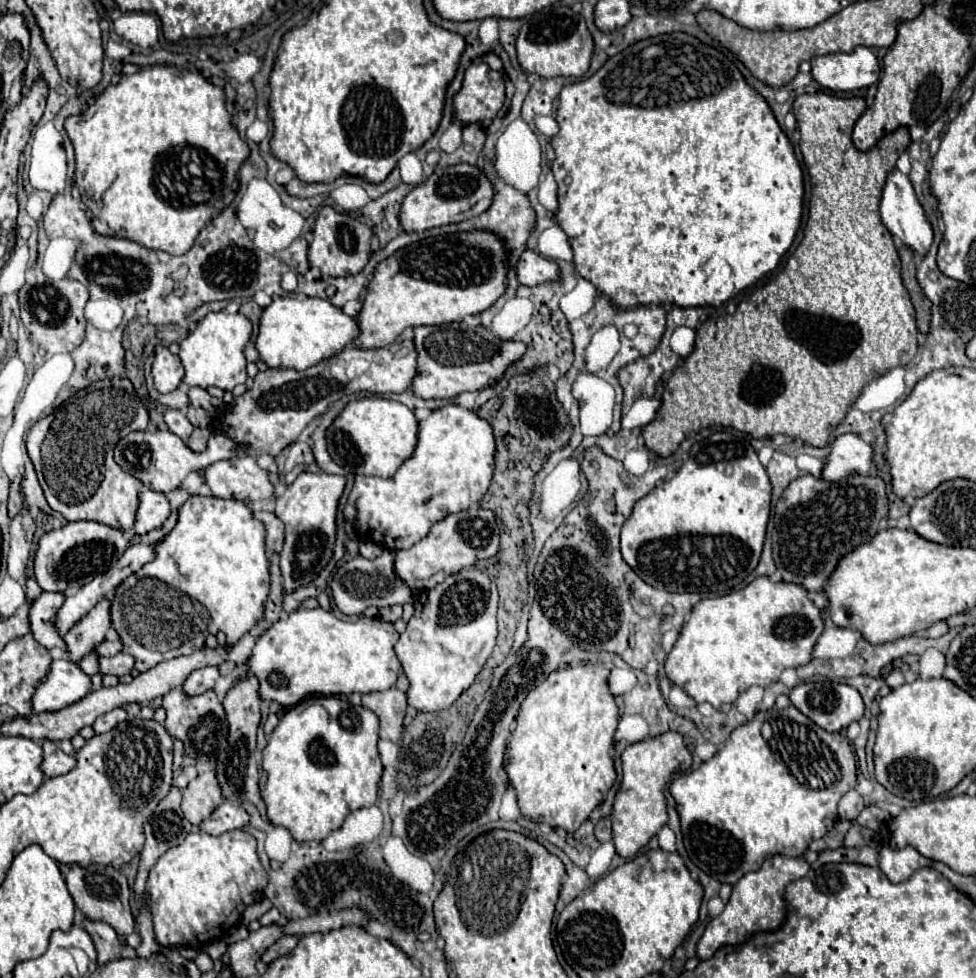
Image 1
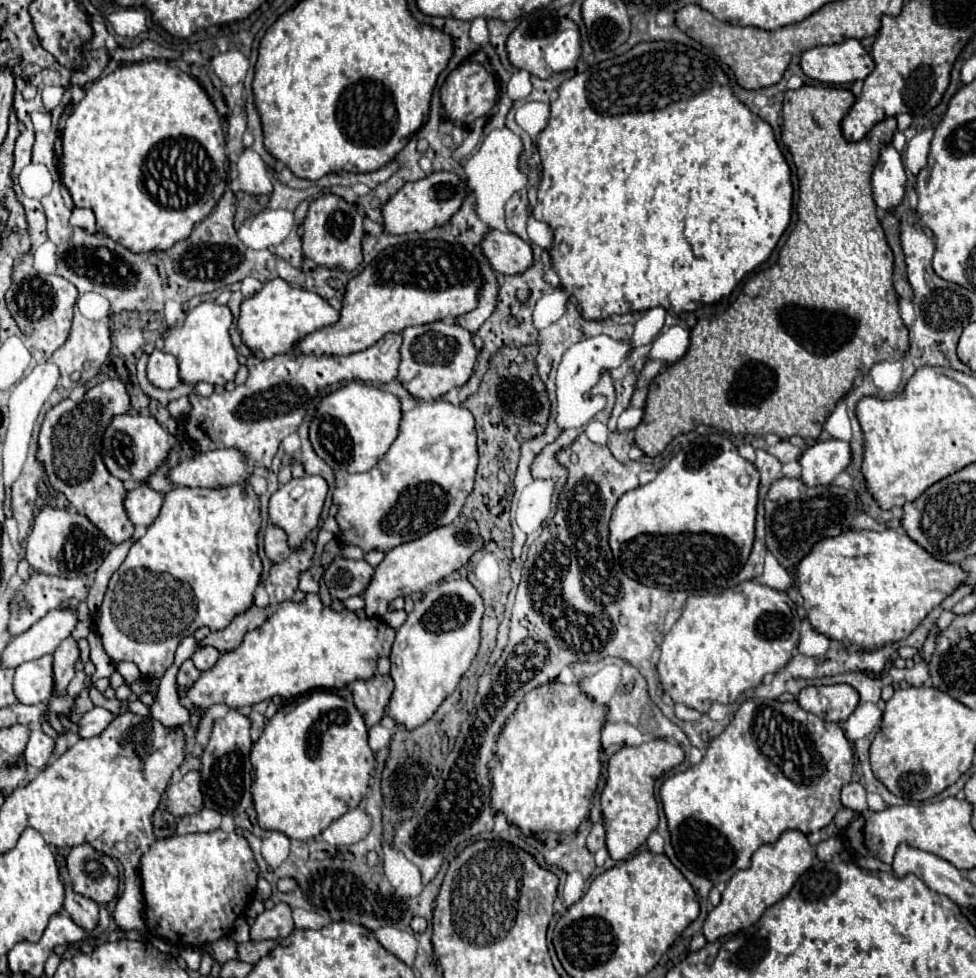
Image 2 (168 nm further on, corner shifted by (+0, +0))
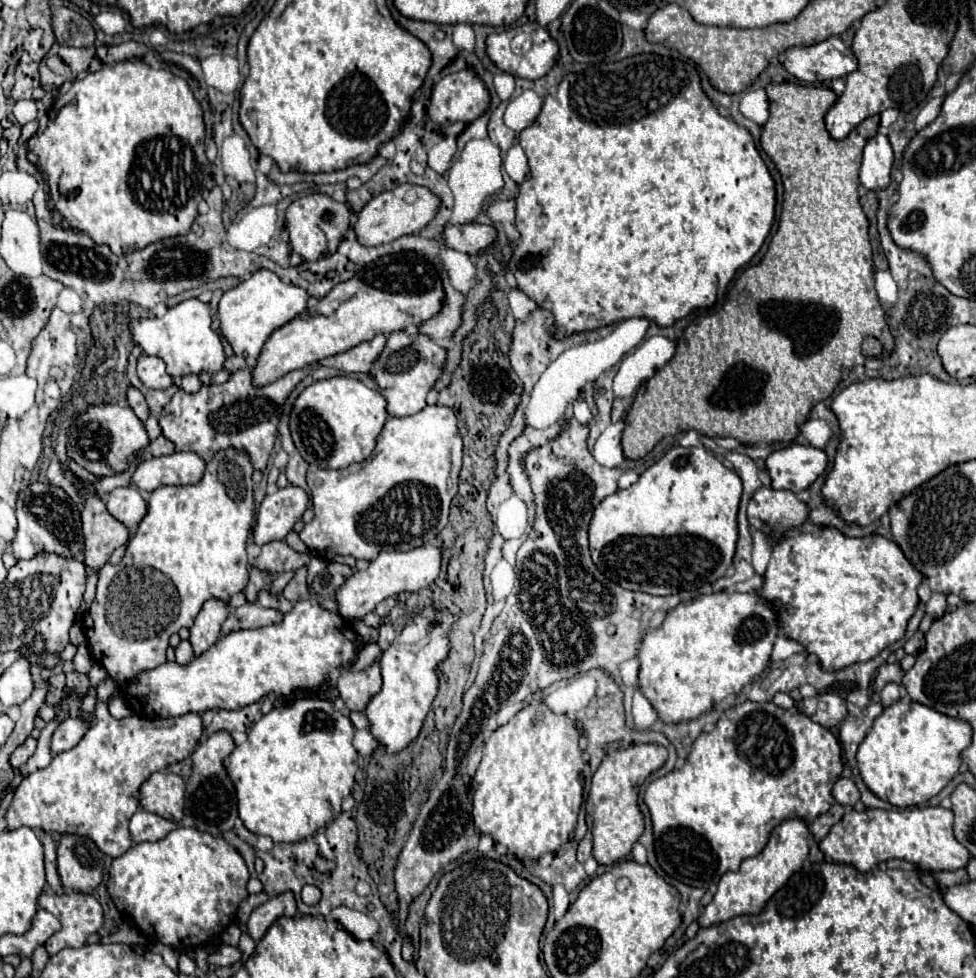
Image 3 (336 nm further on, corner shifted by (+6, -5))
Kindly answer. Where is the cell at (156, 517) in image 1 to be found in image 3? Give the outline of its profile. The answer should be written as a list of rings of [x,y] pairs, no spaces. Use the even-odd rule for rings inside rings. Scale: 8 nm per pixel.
[[[136,486],[116,488],[114,492],[110,492],[106,500],[106,508],[116,520],[126,524],[128,528],[140,524],[140,520],[144,518],[144,512],[148,512],[148,504],[144,502]]]

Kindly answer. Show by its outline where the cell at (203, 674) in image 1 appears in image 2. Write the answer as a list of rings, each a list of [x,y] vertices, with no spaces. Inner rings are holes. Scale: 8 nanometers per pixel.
[[[198,645],[196,653],[192,655],[194,659],[194,665],[200,669],[200,671],[206,671],[206,667],[212,667],[216,661],[218,661],[218,655],[220,651],[216,647],[210,647],[210,645]]]

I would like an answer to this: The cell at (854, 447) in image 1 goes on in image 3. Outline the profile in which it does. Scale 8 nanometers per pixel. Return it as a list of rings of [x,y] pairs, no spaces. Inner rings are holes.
[[[792,444],[776,450],[766,460],[766,470],[772,478],[772,488],[802,492],[828,468],[828,456],[814,446]]]

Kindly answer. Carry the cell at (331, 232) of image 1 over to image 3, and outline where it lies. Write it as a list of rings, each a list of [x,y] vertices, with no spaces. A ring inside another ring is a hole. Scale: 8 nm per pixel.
[[[310,194],[294,200],[286,210],[286,228],[290,232],[292,250],[300,254],[306,262],[316,262],[318,258],[336,252],[350,228],[350,208],[332,200],[326,194]]]

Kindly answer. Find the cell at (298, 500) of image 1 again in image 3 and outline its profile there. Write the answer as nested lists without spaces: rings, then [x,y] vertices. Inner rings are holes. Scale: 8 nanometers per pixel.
[[[296,486],[278,488],[274,494],[268,494],[258,510],[260,524],[256,516],[256,526],[252,532],[254,542],[262,546],[274,540],[284,540],[294,524],[304,516],[308,502],[310,496]]]

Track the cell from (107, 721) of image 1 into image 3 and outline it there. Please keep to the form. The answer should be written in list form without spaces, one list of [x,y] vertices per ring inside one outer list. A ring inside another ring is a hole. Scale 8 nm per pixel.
[[[82,716],[64,720],[52,736],[52,752],[60,754],[60,752],[74,748],[84,738],[84,732],[88,732],[88,728],[90,728],[90,724]]]

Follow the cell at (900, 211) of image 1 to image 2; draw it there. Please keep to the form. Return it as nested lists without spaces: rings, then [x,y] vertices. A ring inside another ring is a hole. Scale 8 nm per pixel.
[[[892,145],[880,149],[880,159],[872,171],[874,201],[882,211],[892,211],[904,199],[906,173],[900,153]]]

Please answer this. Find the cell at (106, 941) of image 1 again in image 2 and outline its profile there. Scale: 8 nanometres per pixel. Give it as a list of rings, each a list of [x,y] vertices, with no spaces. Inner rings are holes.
[[[68,879],[64,881],[64,889],[66,889],[66,899],[64,899],[64,909],[68,911],[68,915],[74,919],[74,923],[78,923],[80,927],[84,927],[86,931],[94,929],[98,923],[98,903],[74,893],[72,885]]]

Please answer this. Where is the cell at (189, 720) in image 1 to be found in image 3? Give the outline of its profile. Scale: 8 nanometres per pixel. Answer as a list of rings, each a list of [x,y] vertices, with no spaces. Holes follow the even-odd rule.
[[[182,640],[180,642],[180,646],[176,648],[176,662],[178,664],[188,664],[188,660],[192,660],[192,646],[190,646],[190,642],[186,642],[186,640]]]

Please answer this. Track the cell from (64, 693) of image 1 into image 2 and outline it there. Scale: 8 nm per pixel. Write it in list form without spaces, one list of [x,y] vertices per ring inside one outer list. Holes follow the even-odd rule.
[[[44,655],[34,661],[26,661],[16,667],[14,693],[24,705],[36,705],[50,699],[54,689],[52,679],[52,655]]]

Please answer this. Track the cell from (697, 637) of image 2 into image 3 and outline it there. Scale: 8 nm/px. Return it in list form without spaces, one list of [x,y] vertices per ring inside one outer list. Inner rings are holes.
[[[724,590],[718,594],[700,596],[692,602],[682,602],[666,614],[666,620],[658,630],[648,630],[642,640],[638,652],[640,690],[658,712],[658,718],[666,724],[700,718],[704,712],[720,704],[728,694],[738,694],[756,676],[760,676],[764,668],[770,666],[776,634],[778,634],[778,618],[770,608],[770,604],[756,592],[740,594]]]

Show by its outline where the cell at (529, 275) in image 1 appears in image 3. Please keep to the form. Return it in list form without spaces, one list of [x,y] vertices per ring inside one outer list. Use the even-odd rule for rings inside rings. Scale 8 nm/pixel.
[[[464,224],[464,226],[450,226],[444,232],[446,236],[446,246],[456,248],[464,254],[482,254],[490,244],[498,240],[496,228],[494,226],[484,226],[484,224]]]

